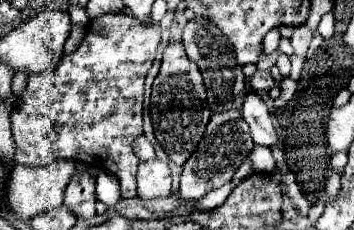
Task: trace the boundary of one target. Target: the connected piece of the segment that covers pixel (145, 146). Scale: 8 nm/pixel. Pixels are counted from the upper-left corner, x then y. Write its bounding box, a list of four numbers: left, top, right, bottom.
[133,135,155,161]

